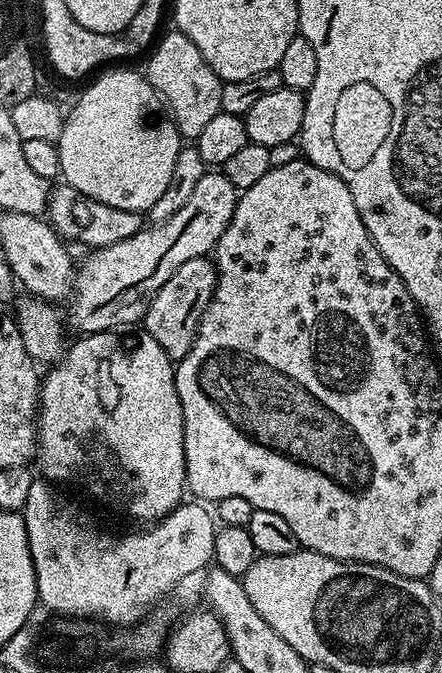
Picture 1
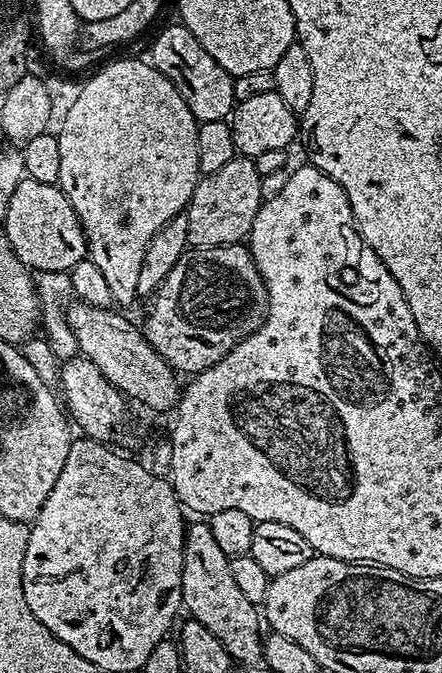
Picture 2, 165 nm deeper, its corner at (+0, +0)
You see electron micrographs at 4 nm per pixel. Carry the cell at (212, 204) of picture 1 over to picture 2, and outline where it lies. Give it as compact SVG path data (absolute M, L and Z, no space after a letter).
M239 154L226 162L222 170L201 175L186 209L190 222L189 245L193 248L217 248L223 244L241 243L254 226L254 218L262 203L260 180L255 159Z

